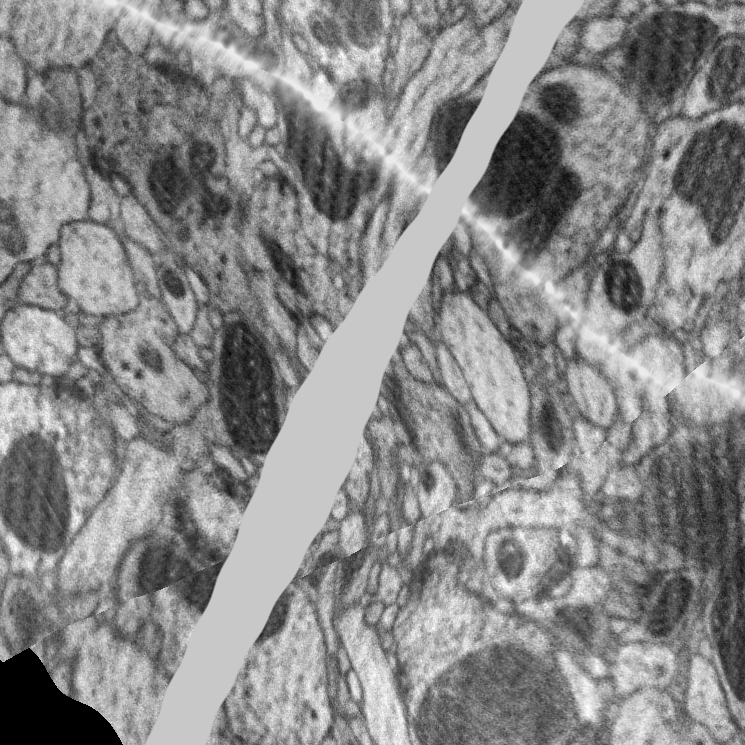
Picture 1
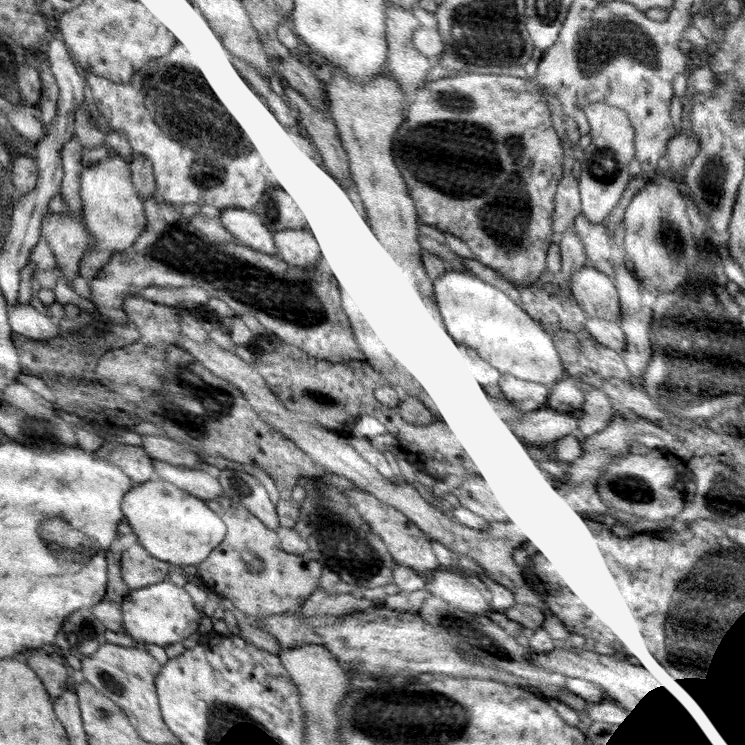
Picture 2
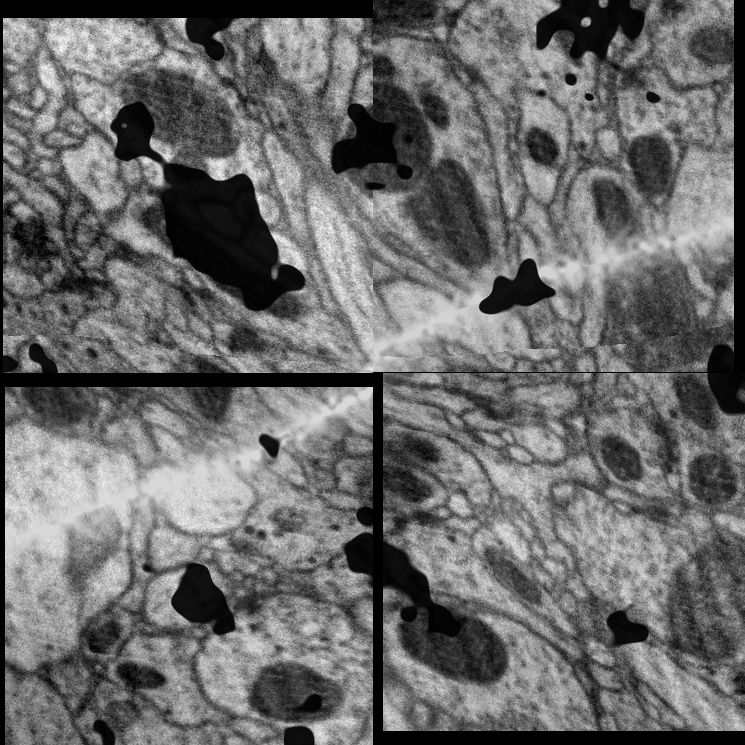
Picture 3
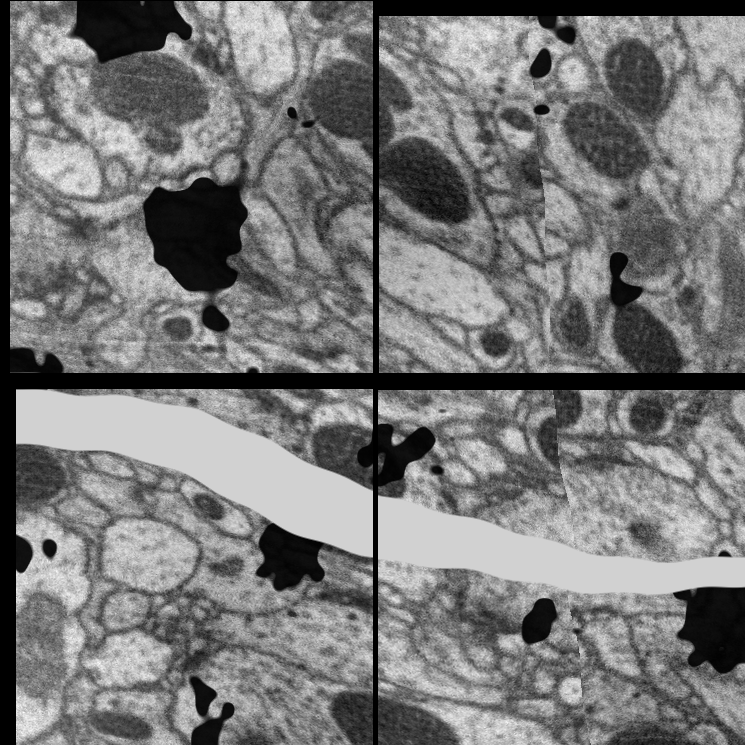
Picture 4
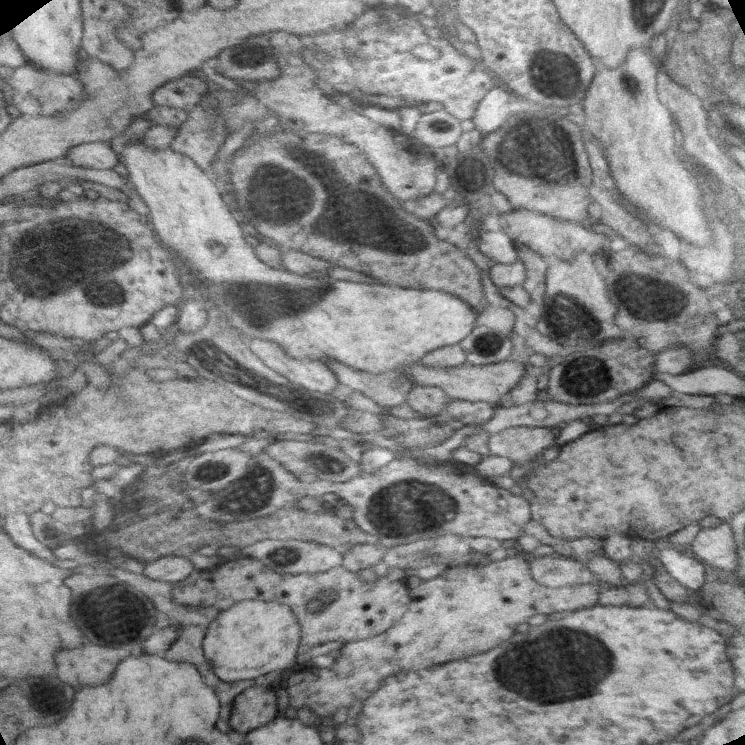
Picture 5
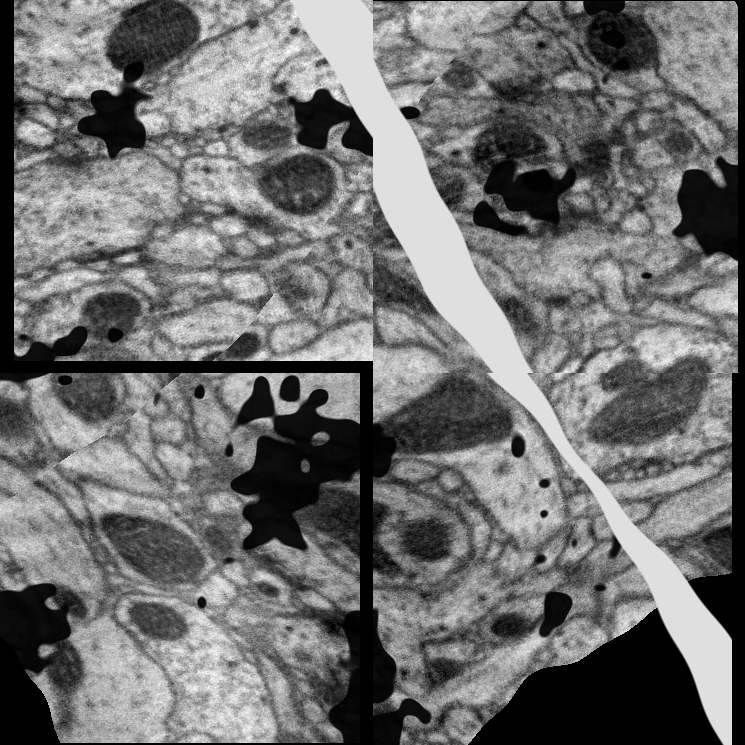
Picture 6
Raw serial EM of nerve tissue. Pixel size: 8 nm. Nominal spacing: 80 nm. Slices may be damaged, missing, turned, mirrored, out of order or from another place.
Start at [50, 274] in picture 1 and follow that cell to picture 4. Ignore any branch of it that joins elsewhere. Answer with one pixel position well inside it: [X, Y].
[125, 610]

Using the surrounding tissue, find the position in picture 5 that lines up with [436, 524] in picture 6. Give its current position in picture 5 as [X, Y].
[272, 207]

